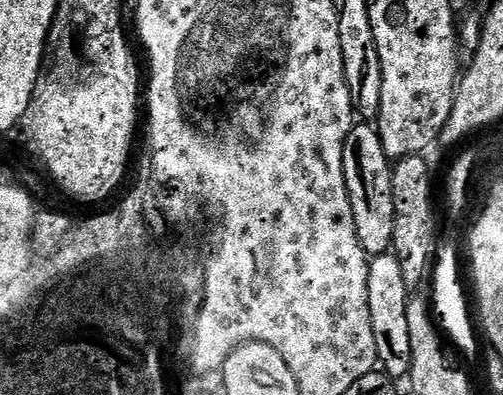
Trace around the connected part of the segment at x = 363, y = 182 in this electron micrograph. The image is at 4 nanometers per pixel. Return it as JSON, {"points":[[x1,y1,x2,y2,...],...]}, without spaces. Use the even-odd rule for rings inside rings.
{"points":[[356,123,345,139,345,183,351,196,357,239,368,255,386,253,392,248,394,225,392,162,385,155,378,128,371,123]]}

